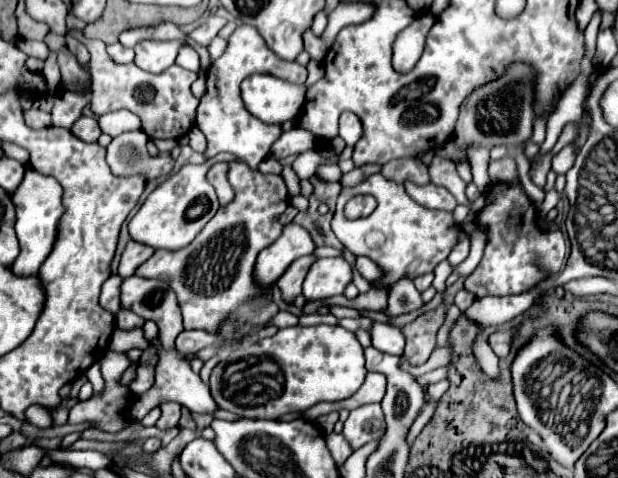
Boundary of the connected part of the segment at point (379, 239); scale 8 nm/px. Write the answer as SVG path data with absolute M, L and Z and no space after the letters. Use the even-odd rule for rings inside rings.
M371 175L363 183L359 183L353 189L343 189L337 199L337 211L333 217L333 233L337 239L353 253L353 255L367 255L371 261L375 261L383 275L373 283L375 289L391 291L393 283L397 283L403 277L409 277L411 281L419 275L431 273L437 263L447 259L449 251L453 249L457 241L459 227L453 221L453 213L439 211L439 209L427 209L417 205L405 191L403 185L387 181L383 175ZM355 195L375 195L377 209L363 219L347 219L343 209L347 201Z

